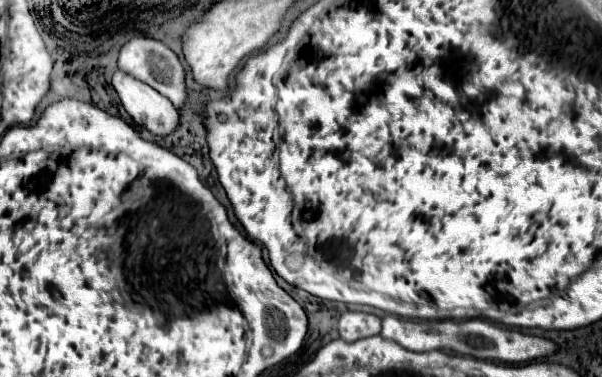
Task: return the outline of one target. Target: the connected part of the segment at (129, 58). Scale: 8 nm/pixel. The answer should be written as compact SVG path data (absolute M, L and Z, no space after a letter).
M143 36L131 38L129 42L123 44L123 48L119 52L119 68L125 70L129 76L149 84L151 88L155 88L163 96L167 96L175 104L175 108L183 106L183 102L185 102L185 84L183 84L185 72L183 72L179 58L163 42L143 38Z

